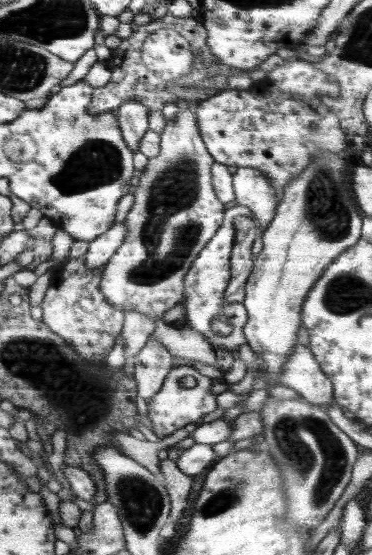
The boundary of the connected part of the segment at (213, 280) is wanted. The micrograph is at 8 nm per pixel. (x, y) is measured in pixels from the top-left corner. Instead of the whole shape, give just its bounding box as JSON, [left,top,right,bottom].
[181,206,254,351]

